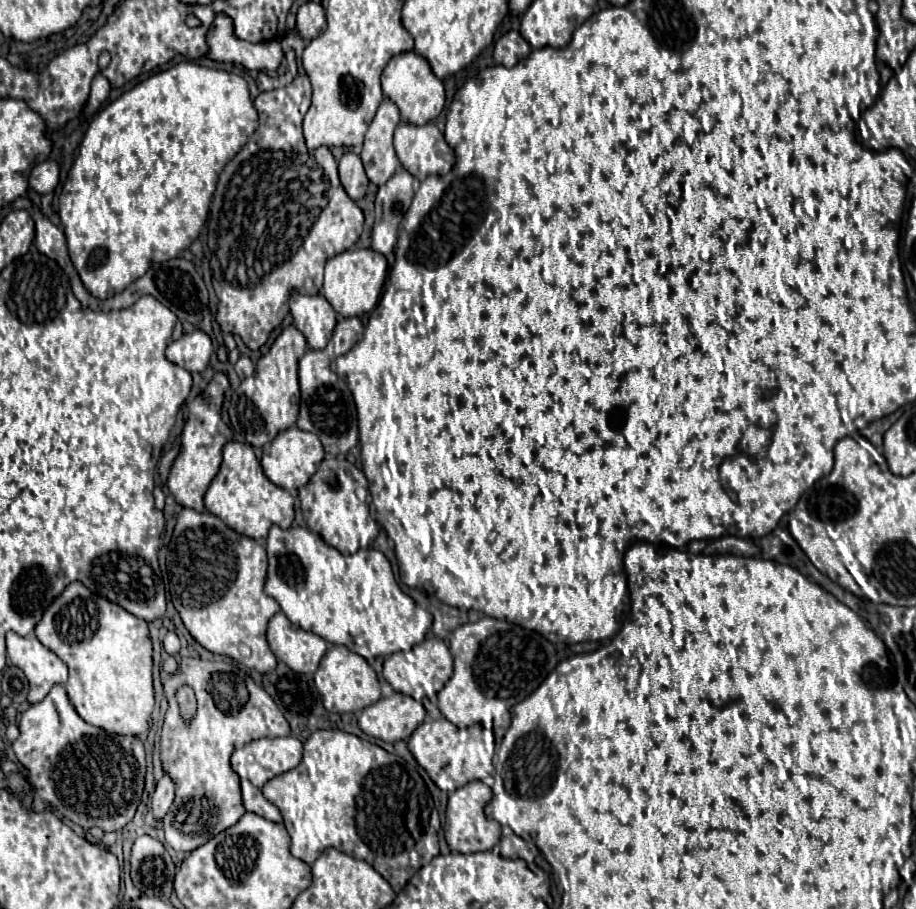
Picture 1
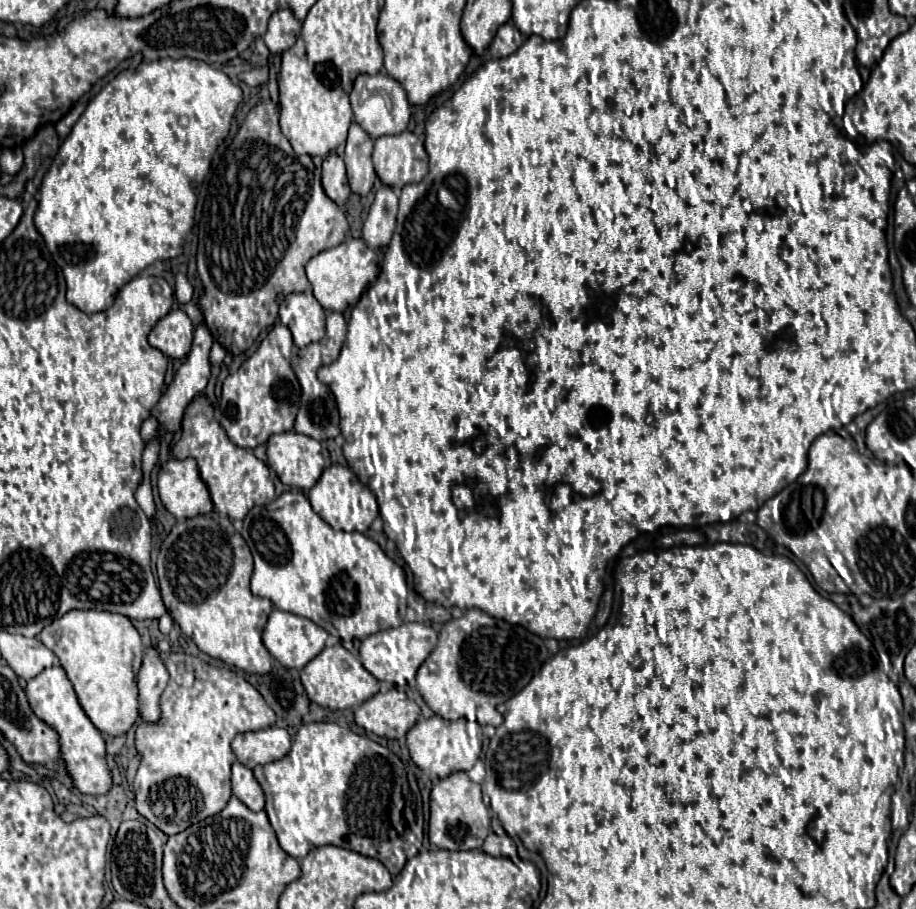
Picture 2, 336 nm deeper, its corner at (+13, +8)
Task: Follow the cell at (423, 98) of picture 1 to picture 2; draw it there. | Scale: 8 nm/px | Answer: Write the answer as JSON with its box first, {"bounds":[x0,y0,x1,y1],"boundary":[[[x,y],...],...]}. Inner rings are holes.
{"bounds":[350,73,410,139],"boundary":[[[376,73],[376,75],[360,75],[354,81],[354,89],[350,93],[350,103],[354,109],[354,121],[360,123],[372,139],[378,139],[382,135],[390,135],[390,133],[402,133],[408,127],[410,121],[410,103],[408,103],[408,95],[404,91],[404,87],[392,79],[388,73]],[[362,91],[370,91],[368,99],[360,101]]]}

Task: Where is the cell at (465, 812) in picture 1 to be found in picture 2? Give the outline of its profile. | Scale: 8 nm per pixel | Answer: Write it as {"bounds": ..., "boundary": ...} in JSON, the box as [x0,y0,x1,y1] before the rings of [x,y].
{"bounds":[428,771,490,851],"boundary":[[[464,771],[452,773],[442,779],[430,793],[430,825],[428,839],[440,849],[460,851],[460,849],[478,849],[482,847],[486,835],[490,833],[490,813],[482,801],[481,786]]]}

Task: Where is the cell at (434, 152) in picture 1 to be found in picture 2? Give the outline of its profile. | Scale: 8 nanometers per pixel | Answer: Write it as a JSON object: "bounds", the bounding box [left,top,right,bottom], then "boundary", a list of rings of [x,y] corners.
{"bounds":[374,131,428,191],"boundary":[[[412,131],[378,137],[374,141],[374,169],[380,181],[394,191],[408,183],[420,183],[428,173],[424,143]]]}

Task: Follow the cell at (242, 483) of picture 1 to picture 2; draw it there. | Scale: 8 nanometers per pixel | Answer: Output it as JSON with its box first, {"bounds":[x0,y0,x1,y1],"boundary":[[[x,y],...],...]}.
{"bounds":[172,397,274,519],"boundary":[[[206,397],[194,399],[182,419],[182,437],[172,447],[176,459],[194,457],[198,461],[200,477],[206,483],[212,503],[218,513],[234,519],[244,519],[254,505],[264,505],[274,499],[274,483],[264,461],[260,461],[250,449],[234,445],[220,423],[214,419],[214,409]]]}

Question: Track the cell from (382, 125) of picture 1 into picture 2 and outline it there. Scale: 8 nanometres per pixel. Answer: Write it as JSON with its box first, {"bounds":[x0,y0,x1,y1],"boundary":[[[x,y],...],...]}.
{"bounds":[344,121,376,195],"boundary":[[[354,121],[348,131],[344,163],[348,169],[348,183],[358,195],[366,195],[376,181],[376,171],[372,165],[372,145],[374,139]]]}

